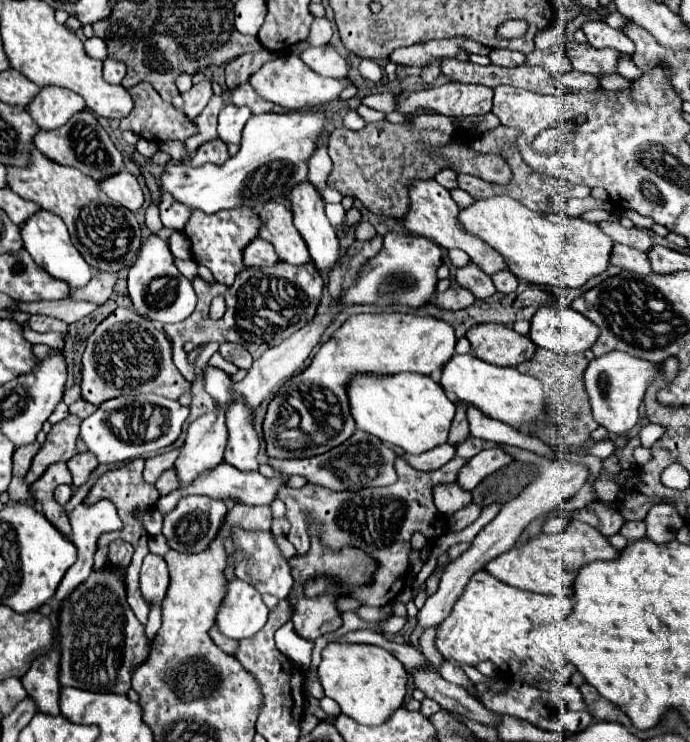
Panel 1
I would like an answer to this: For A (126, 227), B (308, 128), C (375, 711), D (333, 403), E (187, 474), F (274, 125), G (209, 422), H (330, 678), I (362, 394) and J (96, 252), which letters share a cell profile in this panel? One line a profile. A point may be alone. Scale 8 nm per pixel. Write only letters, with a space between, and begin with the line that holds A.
A J
B F
C H
D
E G
I

